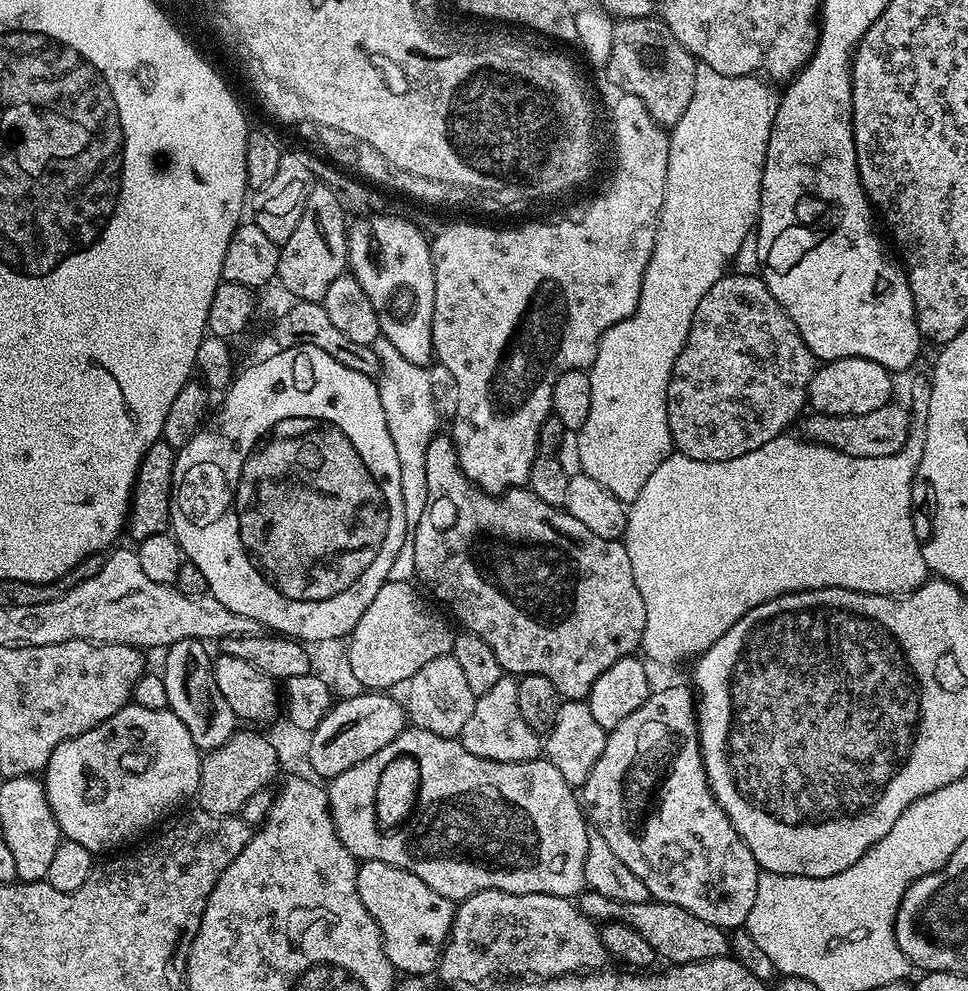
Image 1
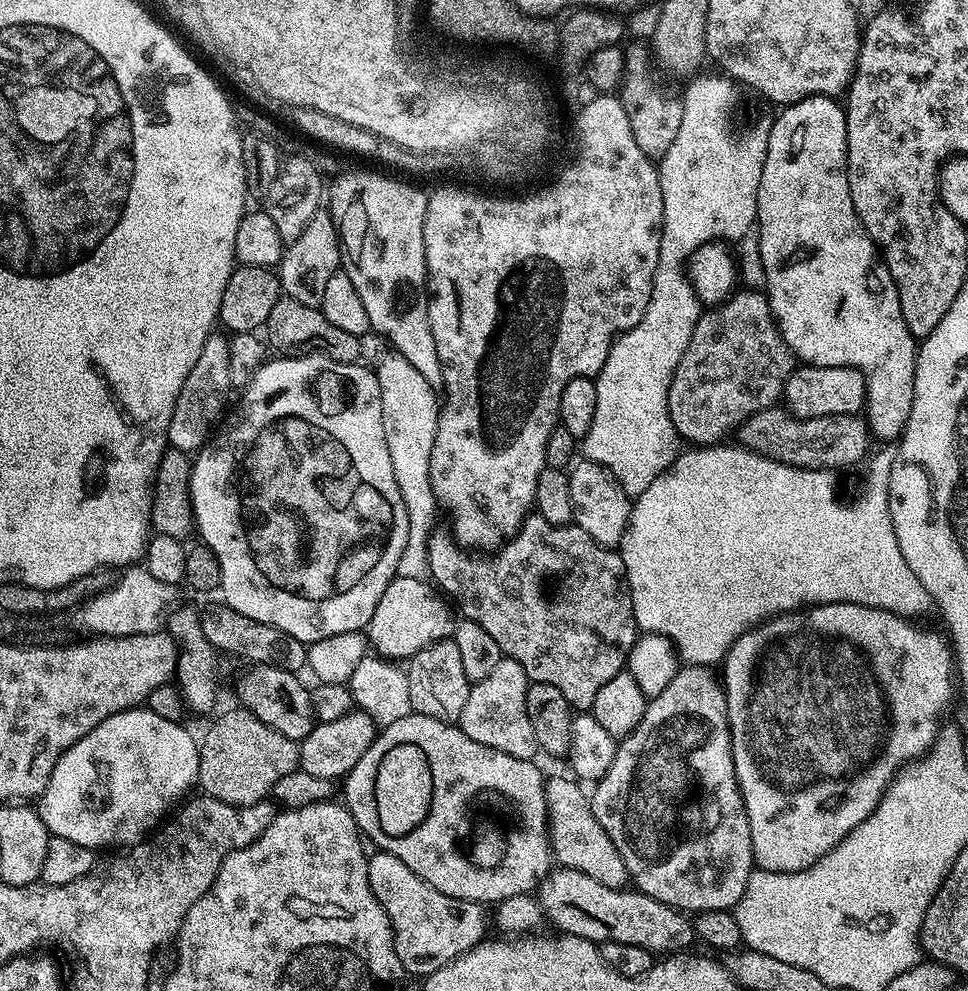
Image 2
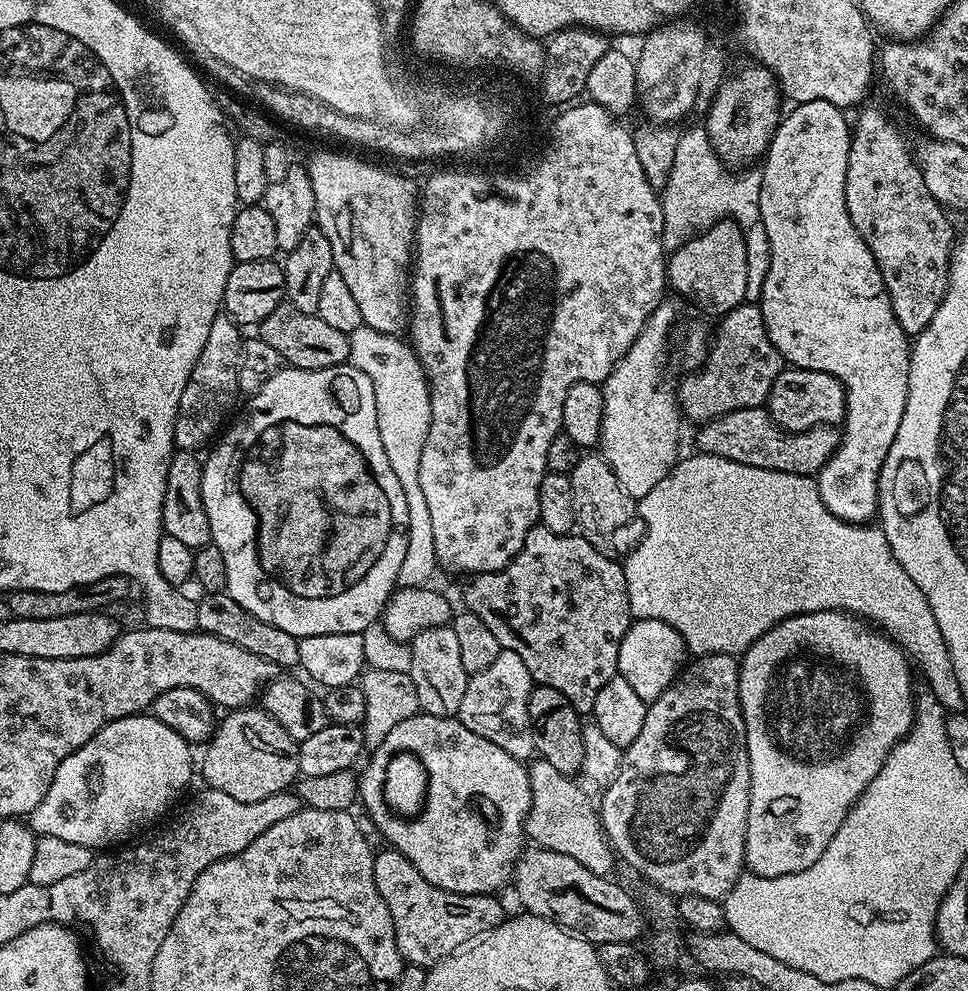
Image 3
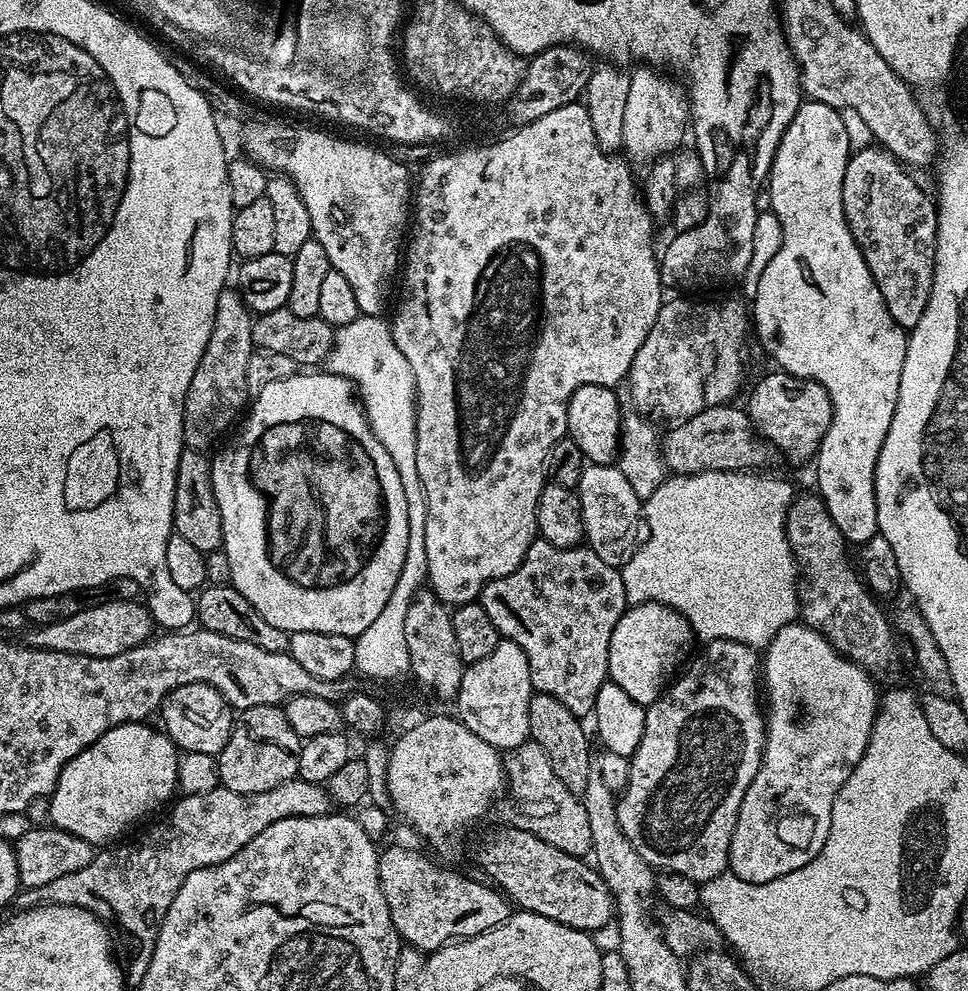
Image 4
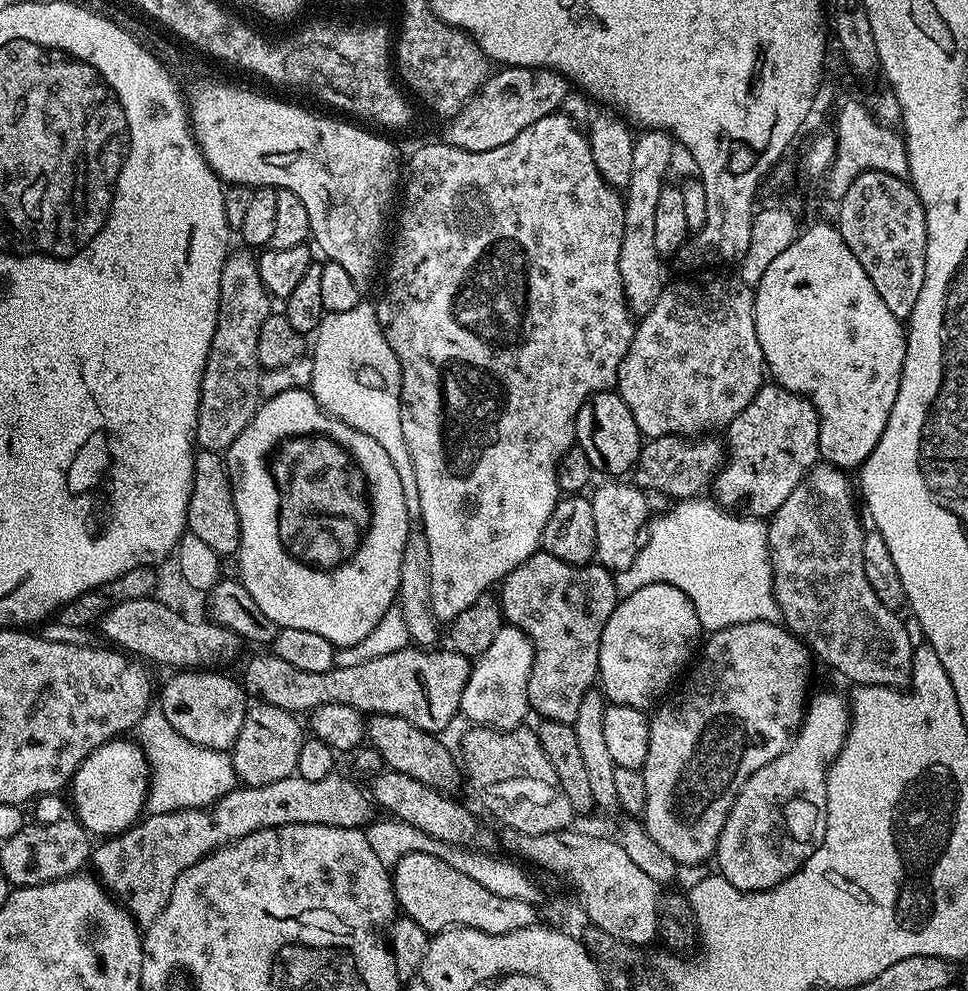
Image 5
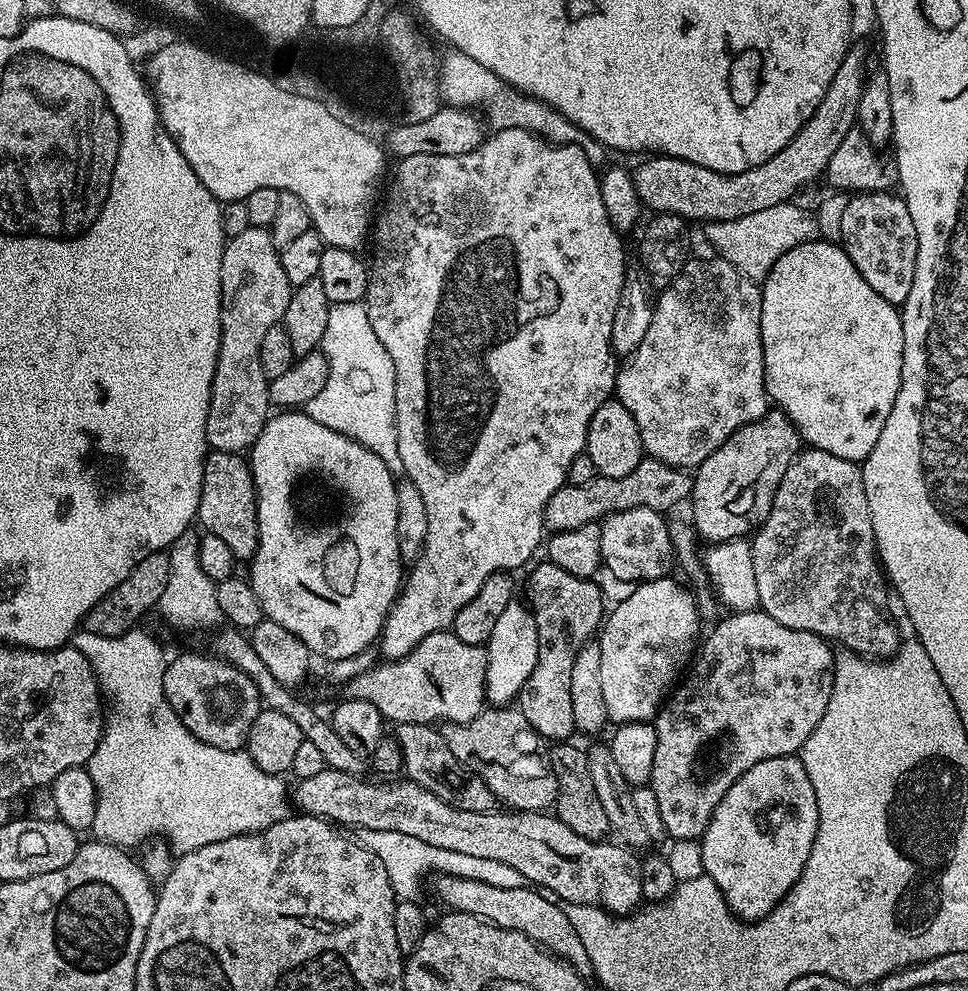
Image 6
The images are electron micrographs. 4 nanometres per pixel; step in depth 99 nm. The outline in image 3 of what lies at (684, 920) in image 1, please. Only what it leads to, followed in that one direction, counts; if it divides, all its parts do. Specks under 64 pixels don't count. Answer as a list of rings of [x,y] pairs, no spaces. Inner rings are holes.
[[[539,846],[525,847],[514,865],[514,880],[515,876],[516,896],[525,913],[546,918],[592,944],[636,942],[645,931],[646,917],[627,887],[586,870],[582,862],[574,862],[566,854]]]

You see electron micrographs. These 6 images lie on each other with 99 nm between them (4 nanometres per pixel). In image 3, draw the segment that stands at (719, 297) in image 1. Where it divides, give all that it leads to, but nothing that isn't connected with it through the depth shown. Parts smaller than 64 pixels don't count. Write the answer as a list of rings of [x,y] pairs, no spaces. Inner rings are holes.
[[[742,303],[725,316],[714,328],[703,364],[680,384],[678,408],[695,422],[713,420],[743,408],[758,408],[767,401],[774,378],[782,371],[782,357],[770,342],[768,327],[759,303]]]

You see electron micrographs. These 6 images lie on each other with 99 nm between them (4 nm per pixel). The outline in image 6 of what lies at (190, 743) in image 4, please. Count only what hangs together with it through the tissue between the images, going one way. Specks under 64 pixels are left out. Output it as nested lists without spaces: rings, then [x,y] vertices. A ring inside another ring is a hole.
[[[184,652],[181,656],[172,656],[168,661],[168,669],[164,675],[164,693],[182,726],[194,734],[202,742],[210,746],[218,746],[222,750],[235,752],[243,749],[248,742],[250,726],[254,726],[254,718],[262,710],[258,686],[242,670],[238,670],[230,662],[226,662],[215,654],[203,656],[200,652]]]

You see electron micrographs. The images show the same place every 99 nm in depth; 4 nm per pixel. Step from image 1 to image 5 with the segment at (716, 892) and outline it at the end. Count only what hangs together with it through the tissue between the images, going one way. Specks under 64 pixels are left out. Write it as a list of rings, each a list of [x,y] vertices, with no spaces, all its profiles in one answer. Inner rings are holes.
[[[742,622],[713,632],[707,639],[699,649],[698,659],[683,677],[684,689],[673,691],[651,713],[648,722],[650,750],[642,769],[646,782],[642,823],[646,834],[674,858],[677,866],[700,864],[715,857],[722,826],[742,786],[766,762],[774,762],[778,754],[788,749],[810,699],[808,683],[812,680],[814,657],[808,645],[799,636],[793,636],[783,623]]]

